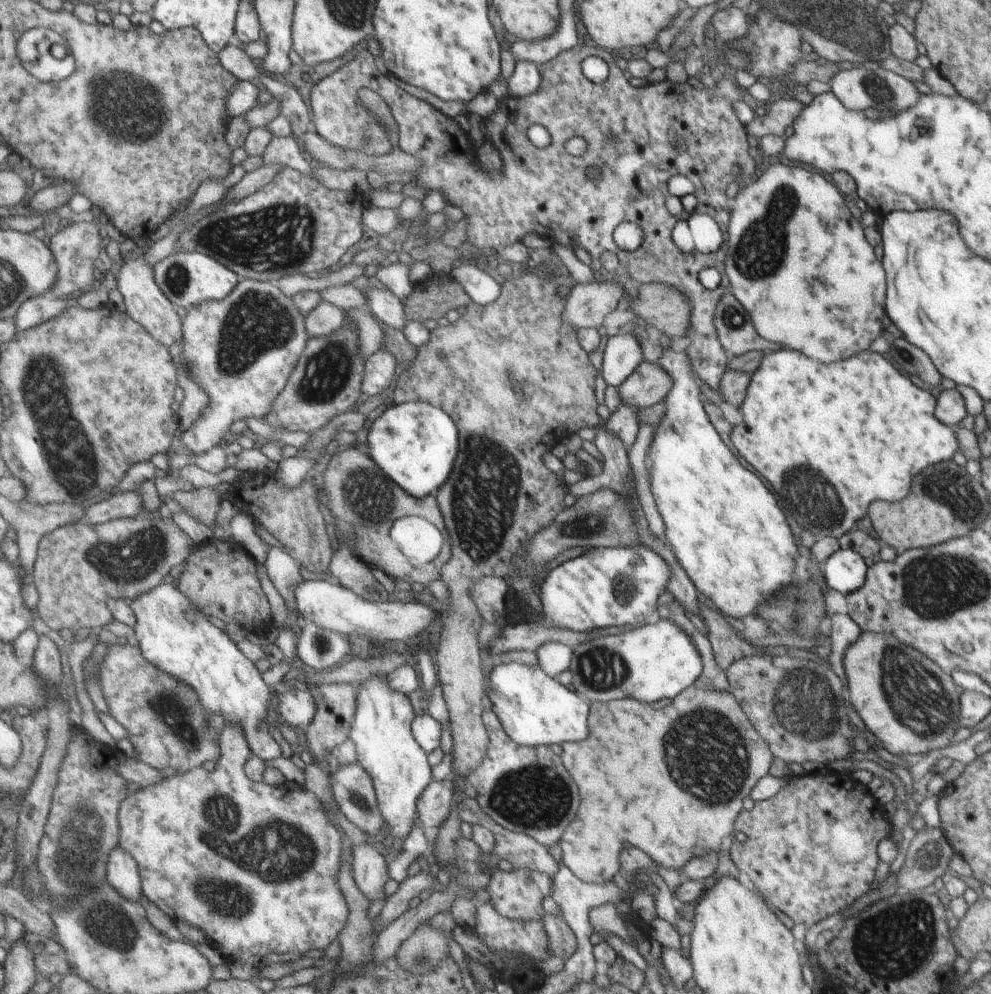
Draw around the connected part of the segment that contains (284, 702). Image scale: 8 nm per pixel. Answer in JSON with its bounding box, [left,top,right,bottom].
[278,688,318,729]

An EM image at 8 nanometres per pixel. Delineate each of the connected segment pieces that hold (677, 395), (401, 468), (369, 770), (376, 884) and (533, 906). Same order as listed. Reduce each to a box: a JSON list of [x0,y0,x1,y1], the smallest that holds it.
[[645,347,798,618],[362,402,457,499],[348,673,429,840],[351,843,387,902],[485,869,553,925]]

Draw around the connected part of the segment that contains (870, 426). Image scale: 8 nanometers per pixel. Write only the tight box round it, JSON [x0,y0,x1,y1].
[729,348,958,539]

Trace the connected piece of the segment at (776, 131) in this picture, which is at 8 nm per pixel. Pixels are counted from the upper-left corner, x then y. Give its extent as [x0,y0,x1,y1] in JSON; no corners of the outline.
[744,99,804,140]

